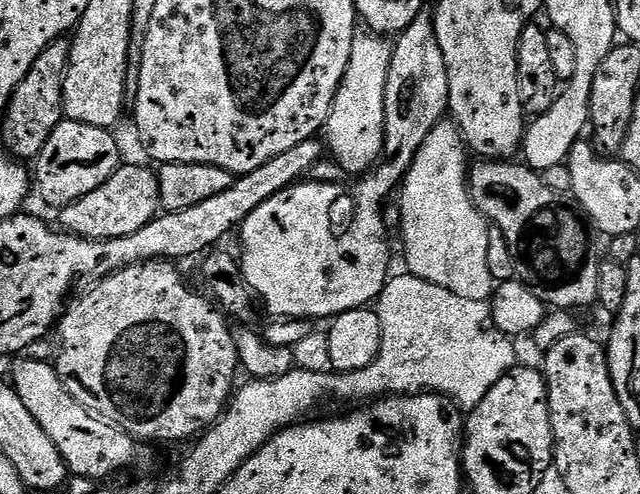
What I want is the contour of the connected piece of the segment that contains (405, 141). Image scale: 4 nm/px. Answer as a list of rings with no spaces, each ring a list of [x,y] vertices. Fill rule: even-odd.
[[[425,10],[418,14],[418,18],[414,18],[414,22],[410,22],[410,26],[406,26],[406,30],[402,30],[395,37],[394,43],[392,44],[390,74],[386,74],[384,150],[375,167],[363,173],[363,175],[357,179],[360,181],[358,181],[349,192],[344,192],[341,196],[340,188],[336,184],[308,184],[309,182],[294,184],[292,187],[282,190],[278,194],[274,194],[274,198],[262,202],[262,206],[258,206],[258,210],[254,210],[254,214],[250,214],[250,218],[246,218],[238,229],[238,237],[240,236],[240,252],[238,251],[240,269],[246,278],[249,288],[252,289],[255,299],[259,301],[259,303],[261,300],[261,302],[273,312],[273,317],[286,320],[310,320],[320,322],[320,320],[326,319],[325,321],[327,321],[329,318],[340,316],[344,311],[352,311],[355,308],[371,305],[373,301],[379,297],[380,291],[384,289],[384,285],[387,284],[390,279],[390,271],[388,272],[388,240],[384,237],[384,220],[380,217],[380,207],[383,206],[384,199],[386,199],[391,192],[393,195],[393,193],[399,189],[405,174],[408,173],[408,167],[414,162],[414,154],[418,154],[422,142],[426,142],[426,134],[430,134],[430,130],[434,130],[436,125],[445,119],[444,116],[446,116],[447,112],[448,71],[446,70],[446,58],[442,54],[442,46],[438,46],[438,34],[436,33],[433,13]]]

